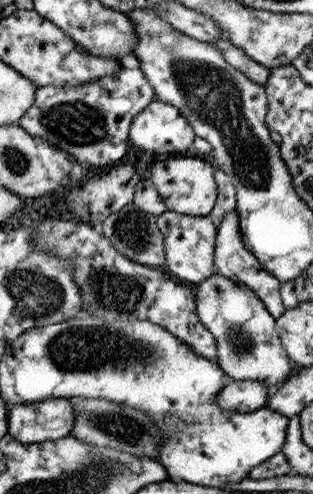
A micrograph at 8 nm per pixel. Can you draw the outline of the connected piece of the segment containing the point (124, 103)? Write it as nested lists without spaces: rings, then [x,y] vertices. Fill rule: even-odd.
[[[139,68],[121,69],[115,75],[87,83],[36,87],[35,100],[17,120],[31,137],[39,137],[65,151],[77,163],[88,165],[119,164],[127,152],[128,130],[132,118],[155,100],[149,81]]]

